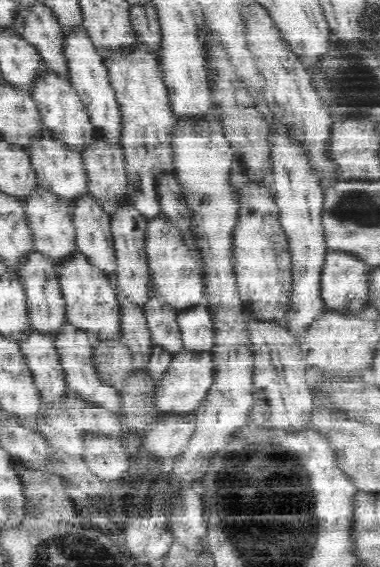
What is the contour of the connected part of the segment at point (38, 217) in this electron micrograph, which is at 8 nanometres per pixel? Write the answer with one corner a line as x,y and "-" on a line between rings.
39,188
25,201
27,220
34,231
36,251
45,255
56,266
68,263
79,252
76,244
74,206
66,205
58,196

